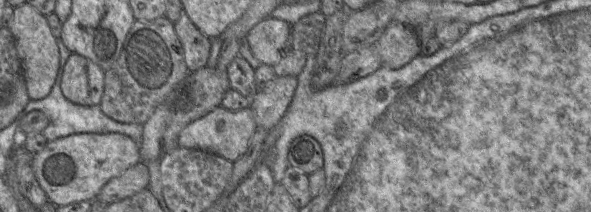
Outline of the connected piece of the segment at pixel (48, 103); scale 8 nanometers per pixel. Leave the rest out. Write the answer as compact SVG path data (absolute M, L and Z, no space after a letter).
M61 37L58 38L56 43L59 49L60 61L59 61L58 74L55 83L52 87L52 90L50 91L49 95L43 99L40 100L31 99L17 118L22 118L24 115L31 112L32 110L40 110L44 112L49 118L49 124L42 131L42 133L47 138L48 141L52 141L71 134L80 134L80 133L102 133L102 134L120 133L130 137L138 145L140 145L143 136L142 124L128 124L118 122L105 115L100 105L83 106L79 104L74 104L68 99L66 99L61 90L61 77L66 61L71 55L71 52L64 45Z

